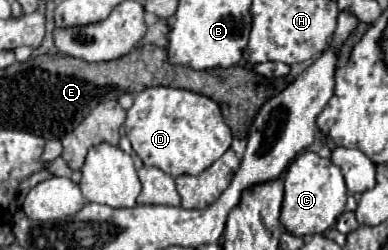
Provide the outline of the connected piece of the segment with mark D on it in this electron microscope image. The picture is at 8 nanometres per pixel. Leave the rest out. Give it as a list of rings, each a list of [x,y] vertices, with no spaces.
[[[145,88],[135,94],[133,106],[127,110],[125,120],[125,134],[133,144],[133,150],[147,166],[161,168],[163,172],[175,176],[181,174],[201,174],[205,168],[209,168],[217,158],[225,154],[225,150],[231,146],[231,130],[225,124],[219,106],[201,94],[195,94],[191,90],[179,90],[179,88]]]

